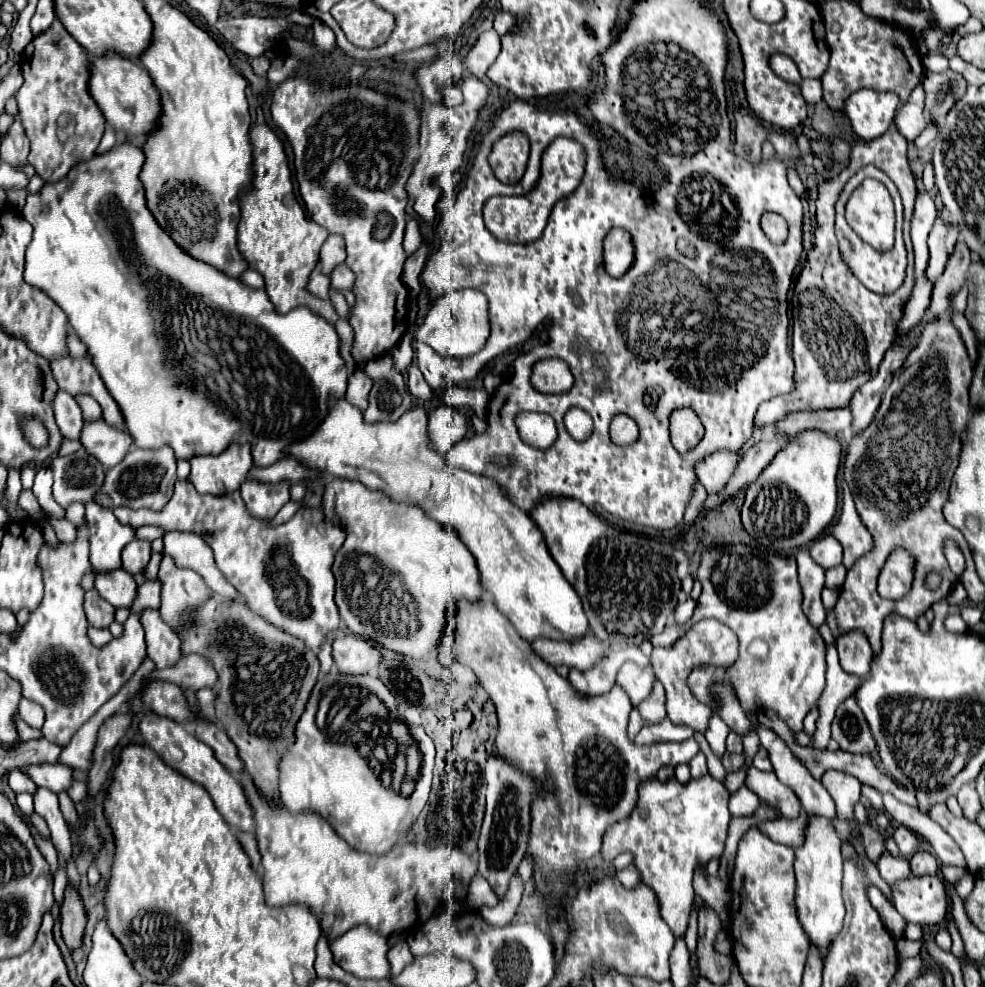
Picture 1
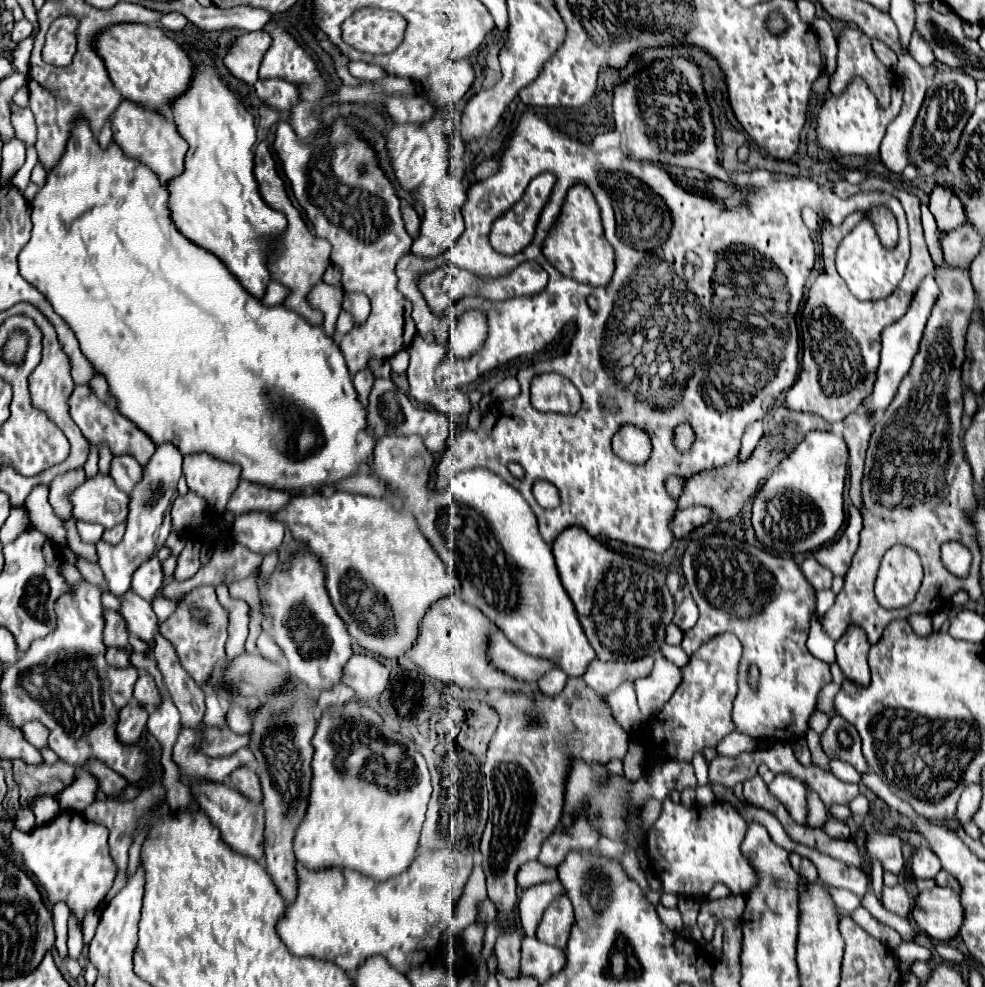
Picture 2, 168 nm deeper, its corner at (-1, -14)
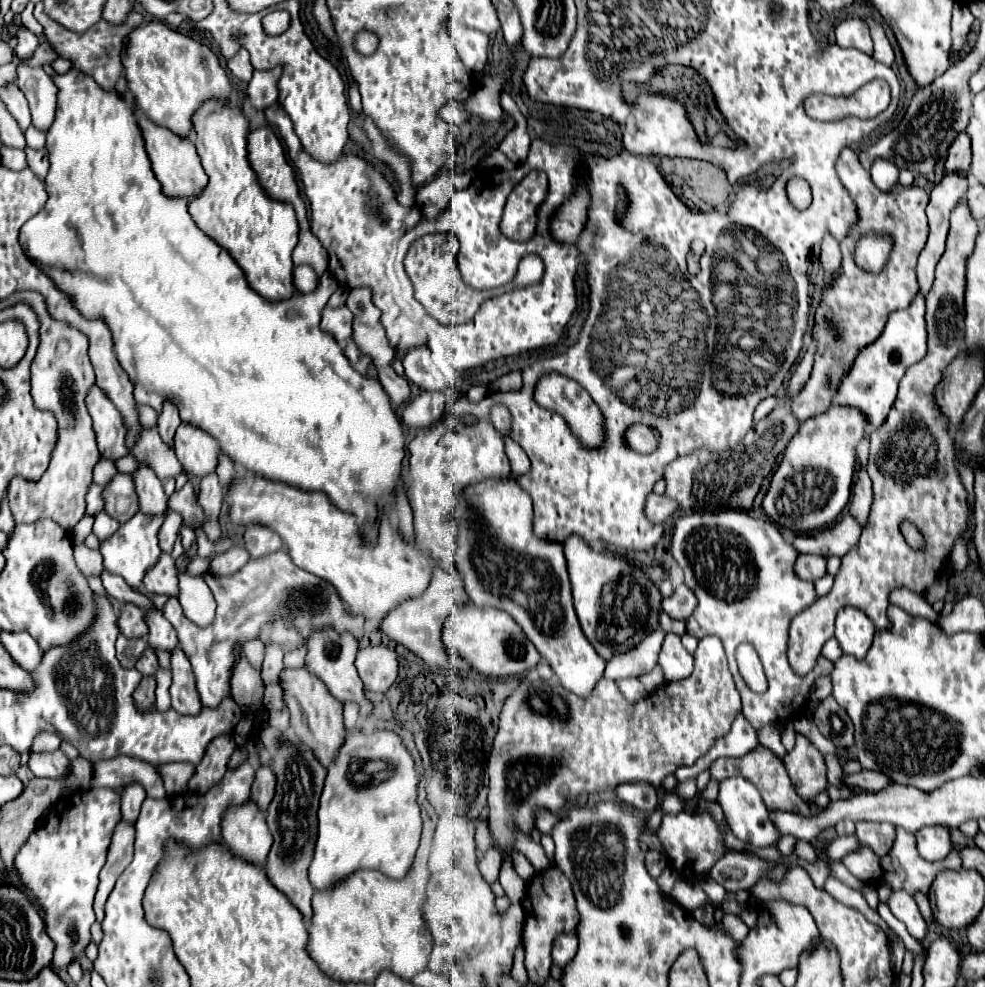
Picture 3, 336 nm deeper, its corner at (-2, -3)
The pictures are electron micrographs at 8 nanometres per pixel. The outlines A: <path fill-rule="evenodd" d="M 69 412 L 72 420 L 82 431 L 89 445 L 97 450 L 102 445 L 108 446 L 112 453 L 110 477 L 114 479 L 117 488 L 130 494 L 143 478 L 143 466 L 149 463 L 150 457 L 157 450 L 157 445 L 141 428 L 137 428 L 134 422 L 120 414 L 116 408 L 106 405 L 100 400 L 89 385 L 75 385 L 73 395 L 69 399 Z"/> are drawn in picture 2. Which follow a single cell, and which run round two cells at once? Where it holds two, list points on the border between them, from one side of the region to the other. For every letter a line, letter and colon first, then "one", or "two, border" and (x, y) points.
A: two, border (113, 457), (123, 454), (130, 455), (142, 467)

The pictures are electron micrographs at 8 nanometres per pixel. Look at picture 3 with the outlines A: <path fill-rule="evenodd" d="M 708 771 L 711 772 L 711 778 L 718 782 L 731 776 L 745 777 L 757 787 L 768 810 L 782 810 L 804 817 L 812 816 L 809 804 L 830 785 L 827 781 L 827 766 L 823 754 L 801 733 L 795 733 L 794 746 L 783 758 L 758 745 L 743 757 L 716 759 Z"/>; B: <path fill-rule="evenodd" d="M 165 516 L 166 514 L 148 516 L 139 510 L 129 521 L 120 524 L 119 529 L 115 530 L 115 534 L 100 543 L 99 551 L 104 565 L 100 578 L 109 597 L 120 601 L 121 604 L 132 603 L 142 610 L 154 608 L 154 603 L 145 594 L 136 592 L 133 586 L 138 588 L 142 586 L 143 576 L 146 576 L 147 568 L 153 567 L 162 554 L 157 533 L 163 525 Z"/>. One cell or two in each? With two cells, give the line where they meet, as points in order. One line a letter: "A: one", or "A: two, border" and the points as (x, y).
A: two, border (782, 758), (781, 760), (792, 788), (808, 804)
B: two, border (104, 568), (106, 567), (111, 572), (118, 574), (132, 587)

